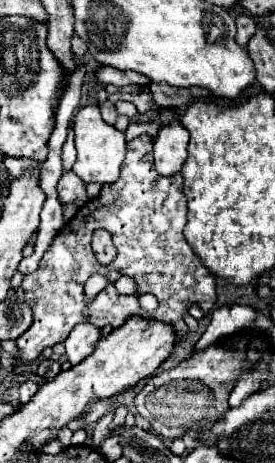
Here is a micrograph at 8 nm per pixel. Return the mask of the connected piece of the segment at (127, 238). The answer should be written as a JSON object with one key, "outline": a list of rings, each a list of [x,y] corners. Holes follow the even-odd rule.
{"outline":[[[142,135],[130,141],[120,179],[116,183],[104,185],[102,193],[96,199],[90,199],[78,209],[78,213],[52,239],[48,251],[40,261],[40,267],[32,275],[24,275],[22,285],[16,289],[16,295],[24,299],[34,311],[32,327],[20,335],[20,339],[16,339],[16,365],[32,365],[46,347],[66,341],[74,325],[86,321],[82,315],[86,307],[84,283],[92,273],[102,273],[108,279],[108,285],[90,303],[88,323],[96,327],[120,327],[132,315],[146,315],[150,319],[170,323],[176,329],[178,339],[182,339],[188,331],[182,319],[188,305],[196,303],[206,313],[216,303],[214,277],[204,267],[204,263],[200,263],[200,257],[184,239],[184,225],[186,199],[182,191],[182,175],[178,173],[174,177],[162,177],[156,173],[150,135]],[[96,229],[106,229],[118,249],[118,257],[108,267],[102,267],[96,261],[90,247],[92,233]],[[120,275],[132,277],[136,281],[136,293],[118,293],[114,283],[120,279]],[[142,293],[152,293],[158,299],[158,309],[152,315],[140,309],[138,297]]]}

